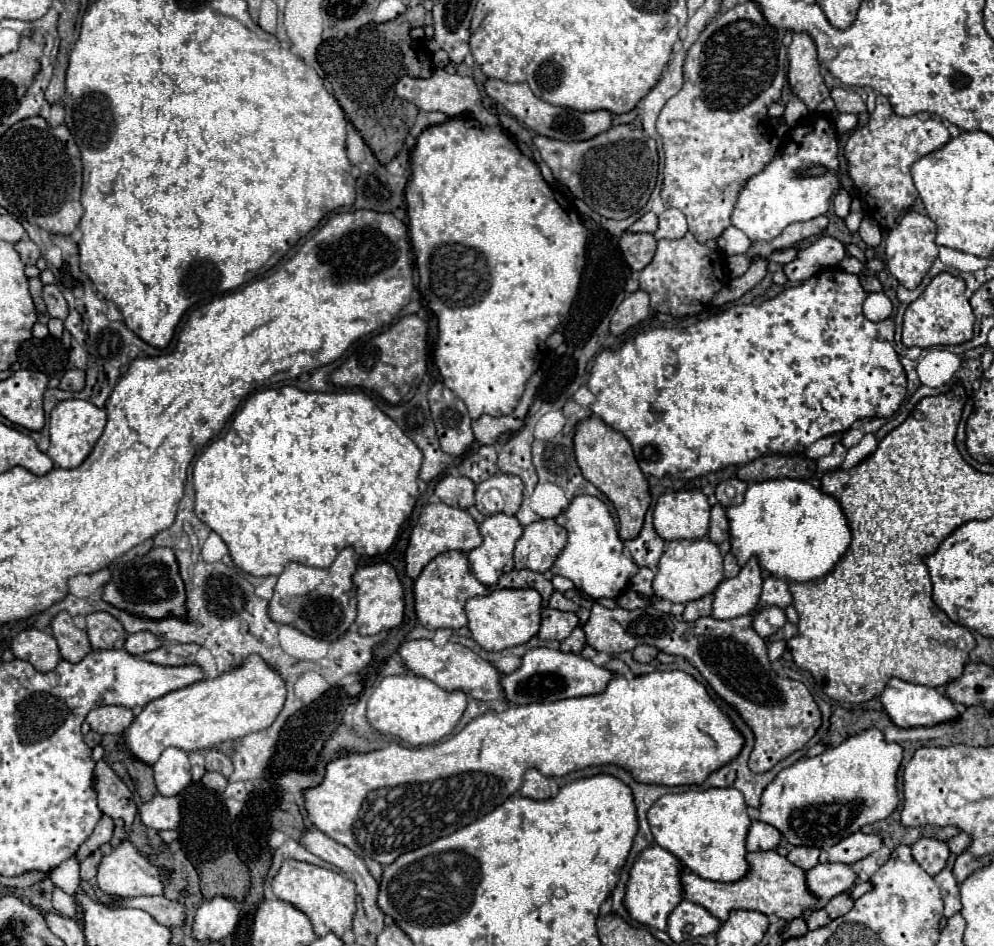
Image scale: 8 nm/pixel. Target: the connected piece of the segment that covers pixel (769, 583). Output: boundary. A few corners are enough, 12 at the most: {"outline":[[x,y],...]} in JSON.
{"outline":[[767,577],[757,607],[791,605],[787,581]]}

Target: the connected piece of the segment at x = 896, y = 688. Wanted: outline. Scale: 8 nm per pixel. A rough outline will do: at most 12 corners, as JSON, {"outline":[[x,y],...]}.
{"outline":[[891,677],[879,701],[897,727],[959,715],[933,687]]}

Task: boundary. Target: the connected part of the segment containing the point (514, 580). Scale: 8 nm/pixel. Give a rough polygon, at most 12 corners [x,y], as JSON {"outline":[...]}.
{"outline":[[513,569],[499,583],[515,589],[537,589],[547,605],[553,585],[531,569]]}

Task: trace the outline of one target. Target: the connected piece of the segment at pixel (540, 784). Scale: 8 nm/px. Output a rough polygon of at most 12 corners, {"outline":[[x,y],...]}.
{"outline":[[529,769],[523,777],[521,795],[547,799],[558,793],[552,777]]}

